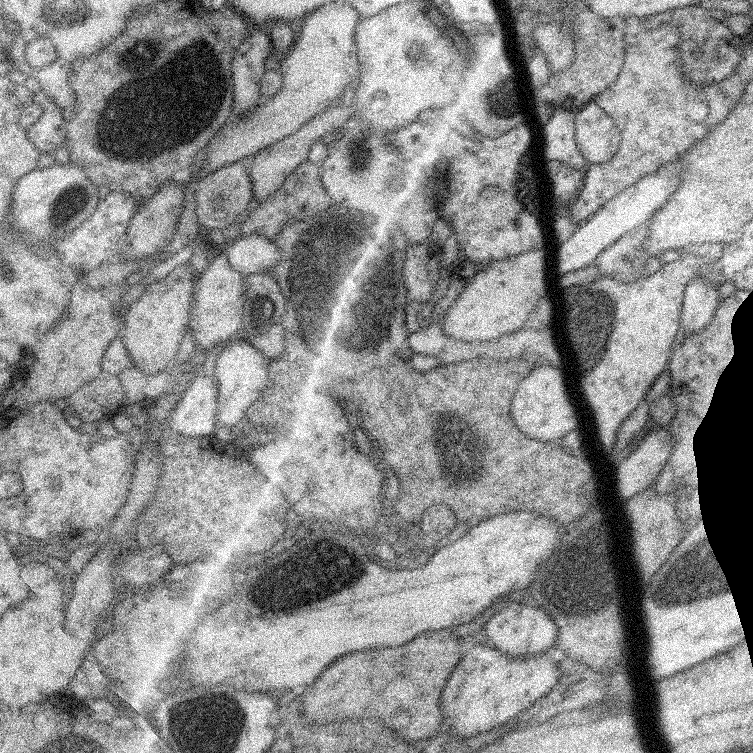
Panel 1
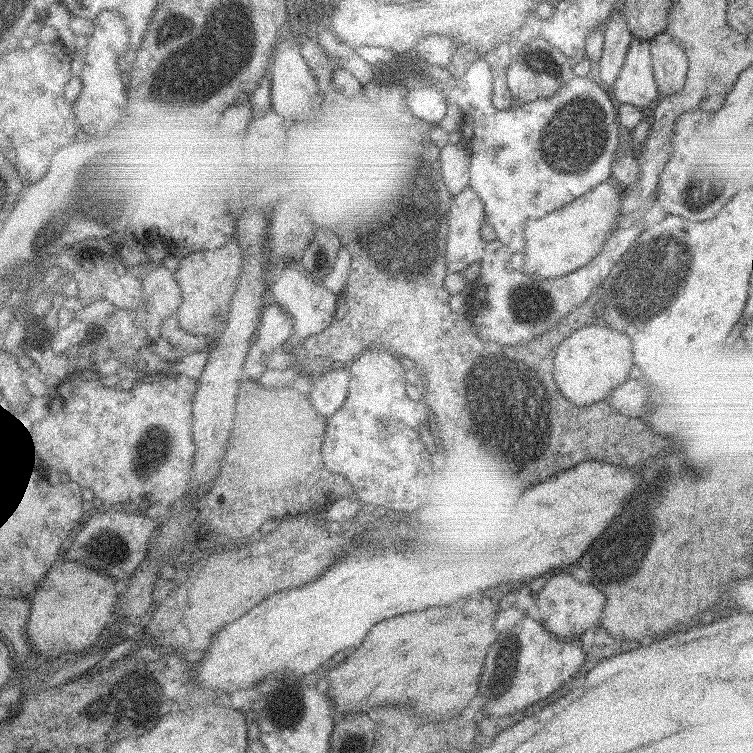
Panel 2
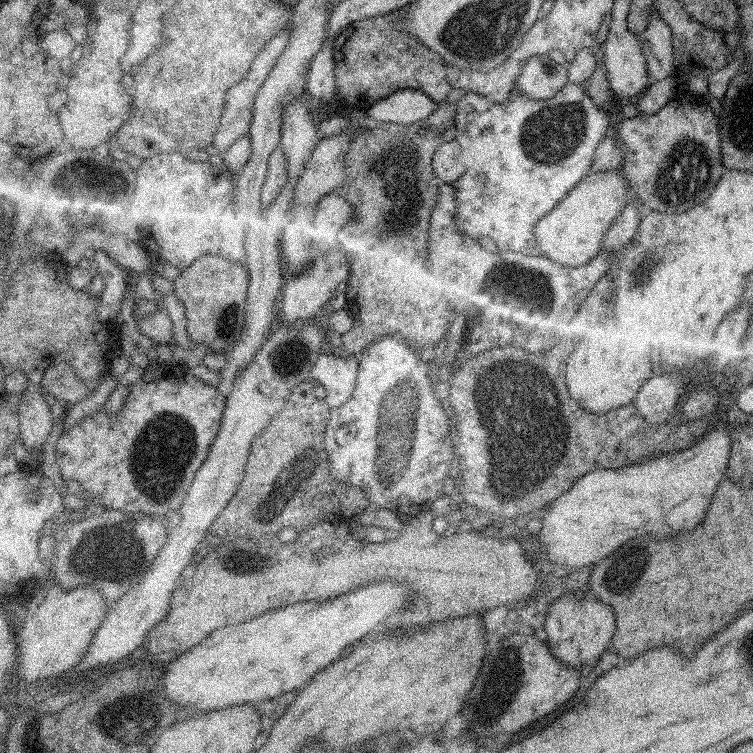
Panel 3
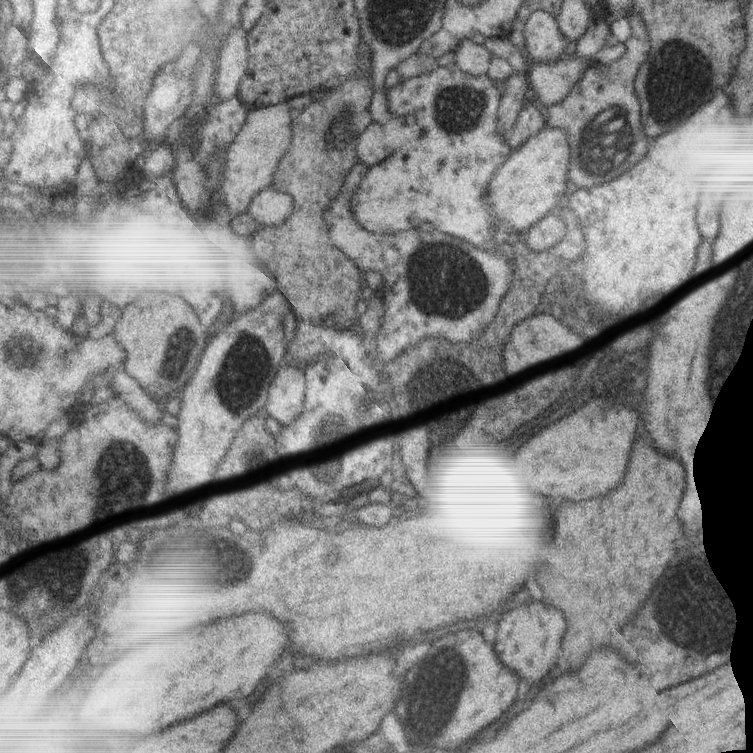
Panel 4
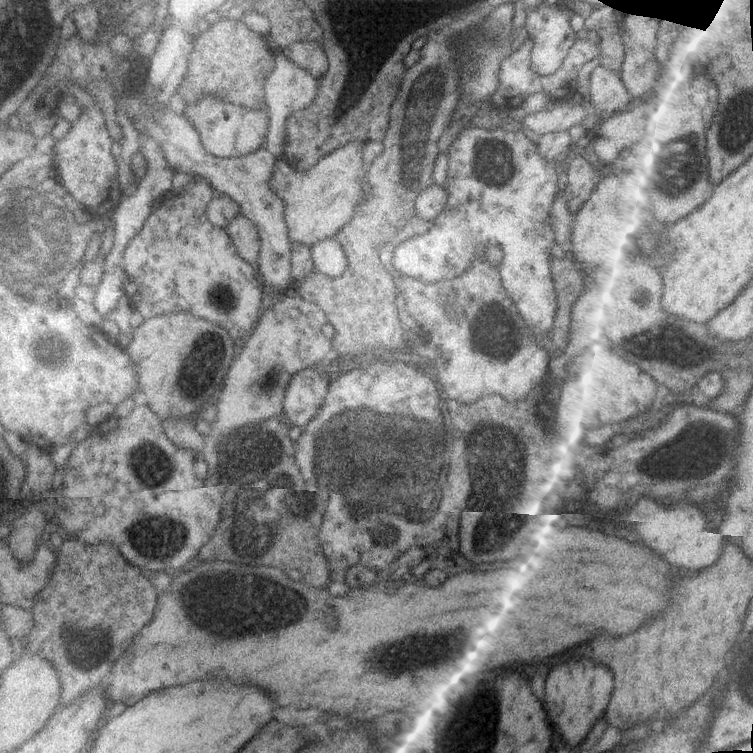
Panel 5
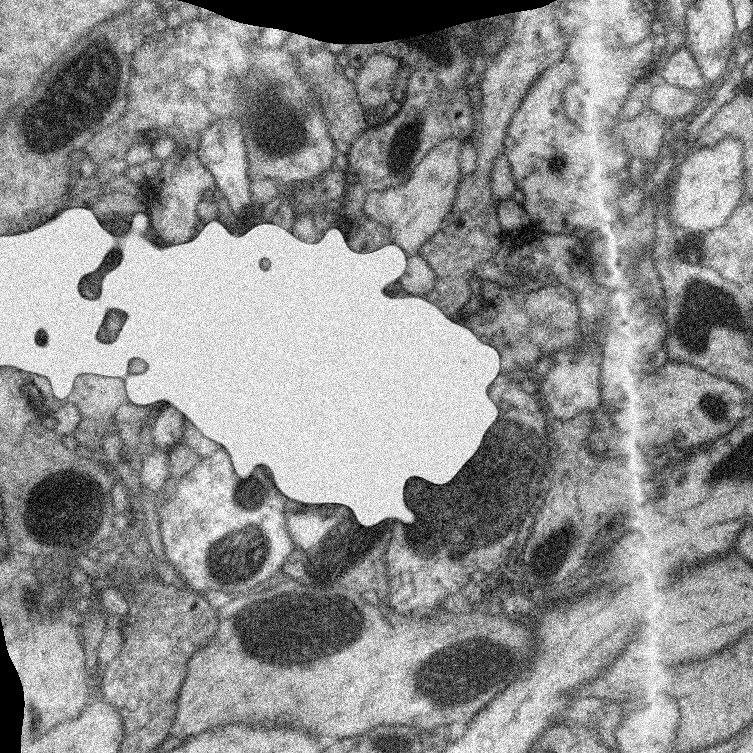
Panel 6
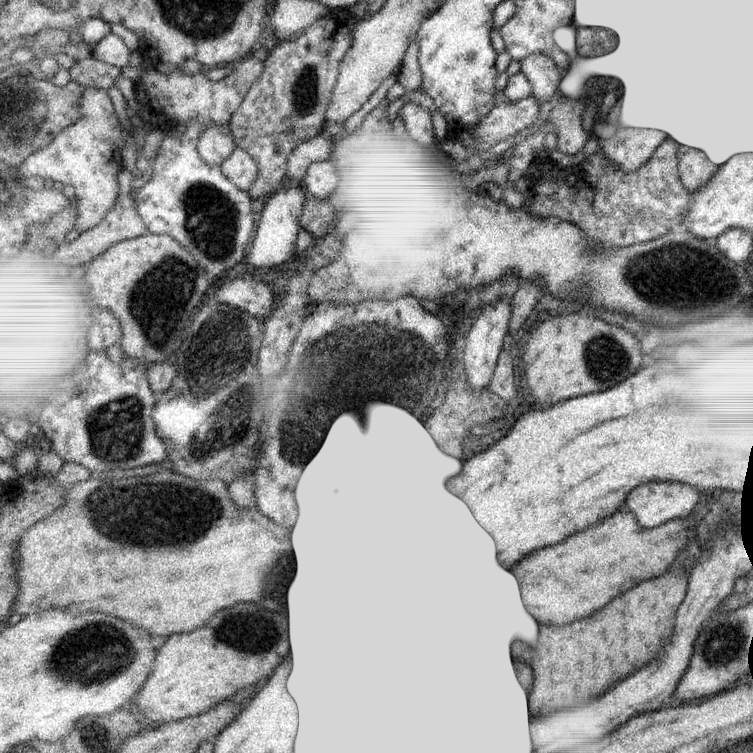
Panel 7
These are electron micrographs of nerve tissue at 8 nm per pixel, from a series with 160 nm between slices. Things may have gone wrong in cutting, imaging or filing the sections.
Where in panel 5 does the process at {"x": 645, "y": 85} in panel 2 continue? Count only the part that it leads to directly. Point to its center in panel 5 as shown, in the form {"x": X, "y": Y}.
{"x": 607, "y": 92}

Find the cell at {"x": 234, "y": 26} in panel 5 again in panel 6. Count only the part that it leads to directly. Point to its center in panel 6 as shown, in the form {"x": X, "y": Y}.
{"x": 347, "y": 122}

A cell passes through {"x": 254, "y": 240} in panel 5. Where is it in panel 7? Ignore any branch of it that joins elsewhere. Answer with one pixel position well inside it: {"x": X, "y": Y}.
{"x": 241, "y": 168}

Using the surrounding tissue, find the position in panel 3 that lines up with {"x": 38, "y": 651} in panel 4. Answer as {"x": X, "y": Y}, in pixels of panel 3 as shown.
{"x": 87, "y": 644}

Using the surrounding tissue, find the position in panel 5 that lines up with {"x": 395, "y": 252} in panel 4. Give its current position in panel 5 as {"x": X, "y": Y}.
{"x": 451, "y": 304}

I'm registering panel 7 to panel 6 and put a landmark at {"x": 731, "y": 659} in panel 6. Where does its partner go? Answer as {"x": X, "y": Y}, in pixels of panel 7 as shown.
{"x": 590, "y": 608}

